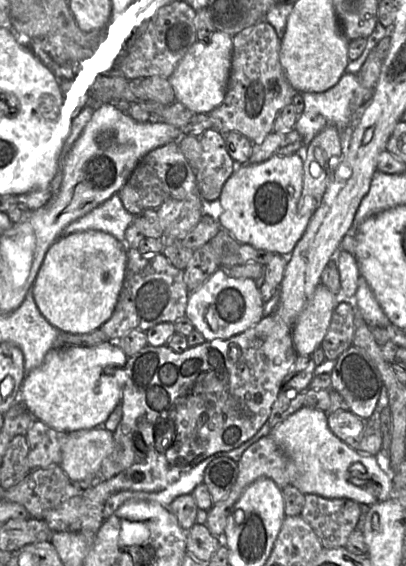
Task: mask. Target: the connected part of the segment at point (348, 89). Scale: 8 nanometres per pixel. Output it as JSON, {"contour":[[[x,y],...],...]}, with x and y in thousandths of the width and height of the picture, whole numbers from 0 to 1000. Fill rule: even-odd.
{"contour":[[[850,127],[828,150],[796,163],[741,164],[751,191],[736,203],[724,228],[746,246],[744,260],[729,269],[751,281],[761,254],[803,224],[825,223],[840,235],[860,221],[874,224],[877,214],[897,198],[916,173],[919,159],[899,155],[884,141],[882,133]]]}

